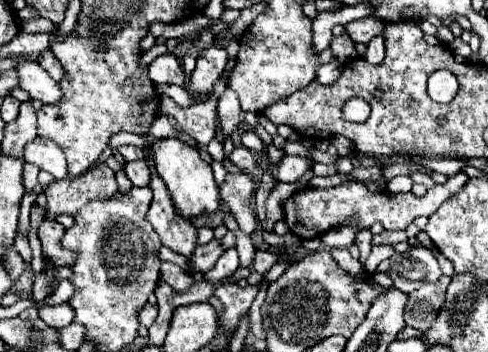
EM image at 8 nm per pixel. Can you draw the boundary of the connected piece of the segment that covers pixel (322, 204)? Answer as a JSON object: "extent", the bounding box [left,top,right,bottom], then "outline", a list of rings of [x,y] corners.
{"extent":[284,172,468,240],"outline":[[[458,172],[452,178],[448,178],[446,184],[436,184],[434,188],[430,188],[422,198],[416,198],[412,192],[408,194],[370,192],[360,182],[344,182],[332,188],[308,186],[296,191],[293,195],[297,196],[290,196],[284,202],[284,222],[288,224],[290,232],[300,236],[302,240],[322,236],[326,230],[334,228],[336,224],[352,224],[352,222],[360,222],[362,228],[370,228],[372,224],[380,222],[386,230],[406,230],[406,226],[412,224],[416,216],[430,216],[432,212],[436,212],[444,204],[444,200],[454,196],[466,182],[468,176],[464,172]]]}

